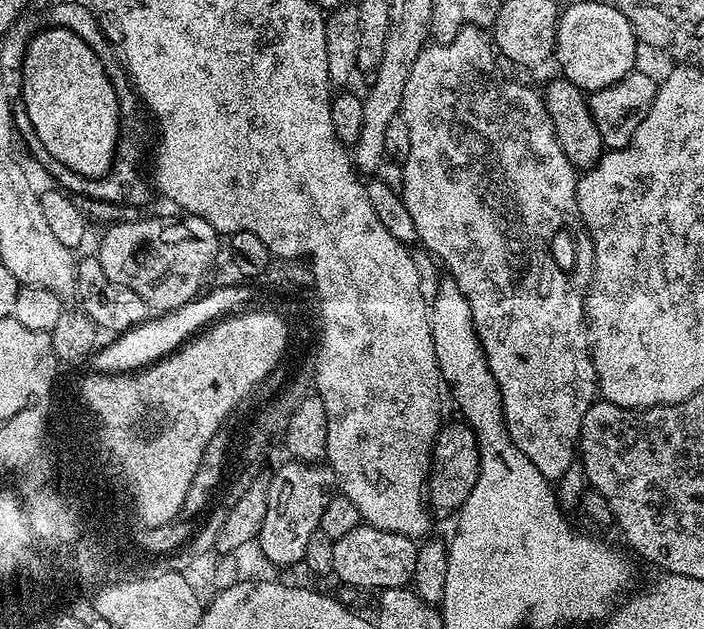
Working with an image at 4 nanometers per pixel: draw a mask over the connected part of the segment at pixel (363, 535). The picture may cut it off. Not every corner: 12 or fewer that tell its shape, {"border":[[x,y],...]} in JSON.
{"border":[[360,523],[334,542],[335,579],[352,588],[413,583],[409,537]]}

